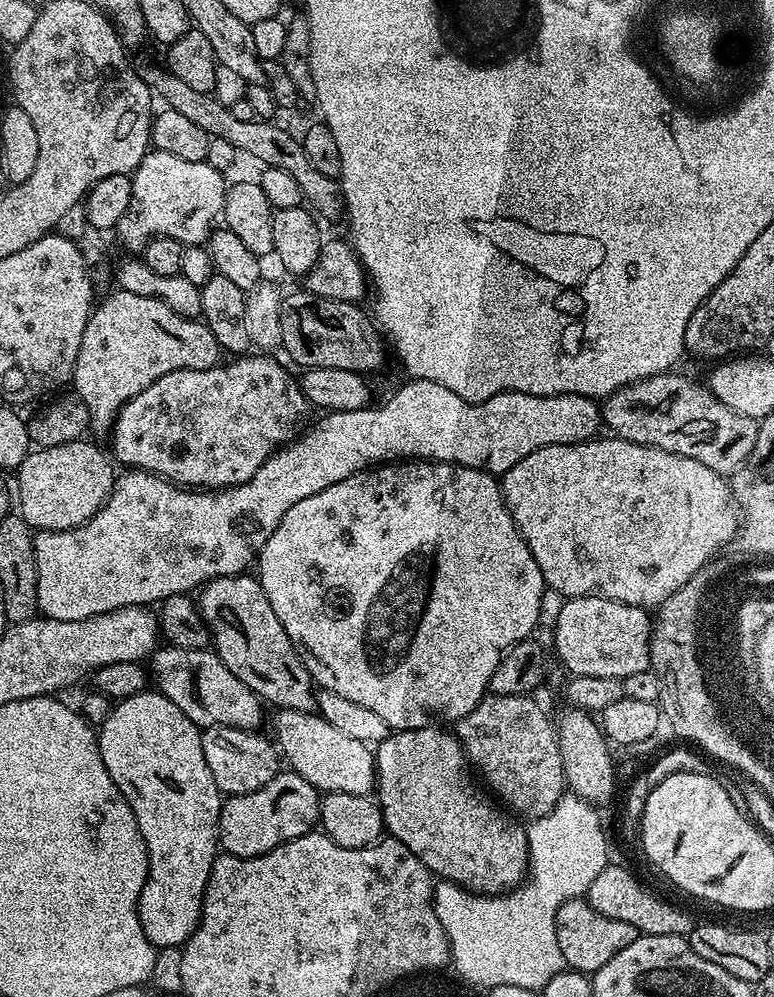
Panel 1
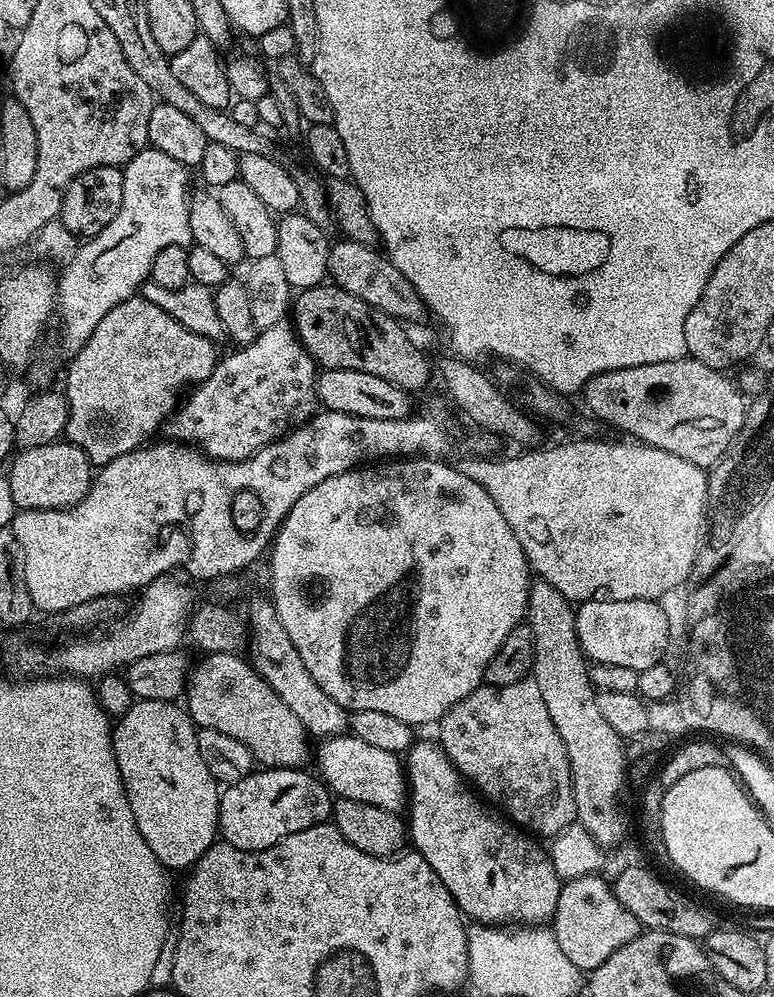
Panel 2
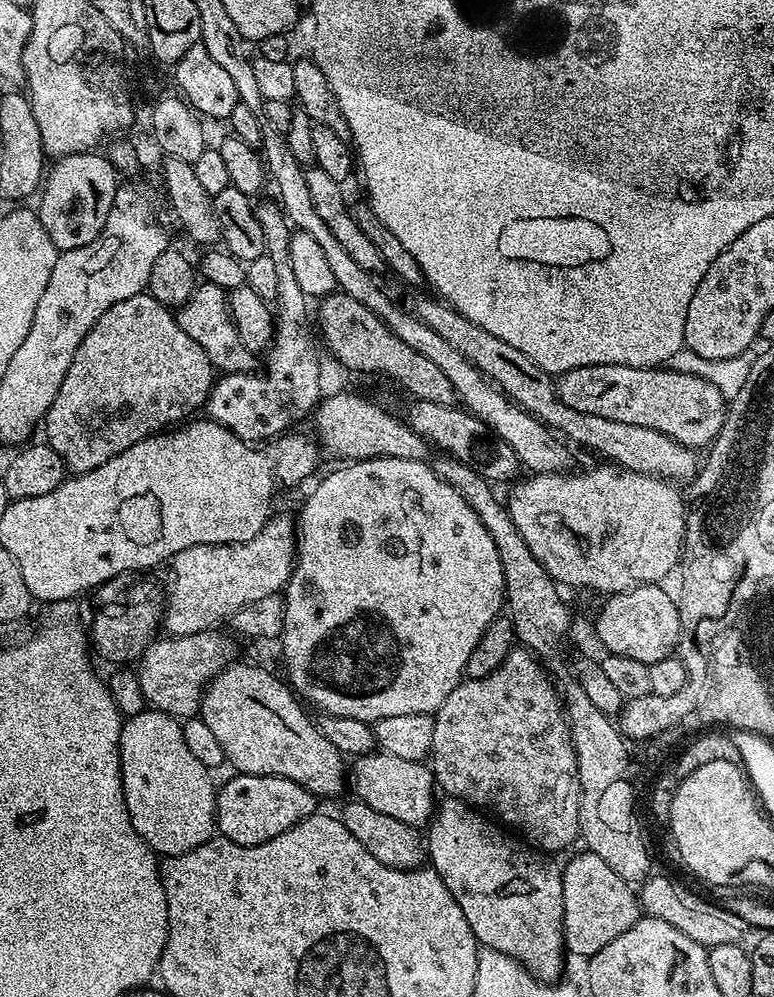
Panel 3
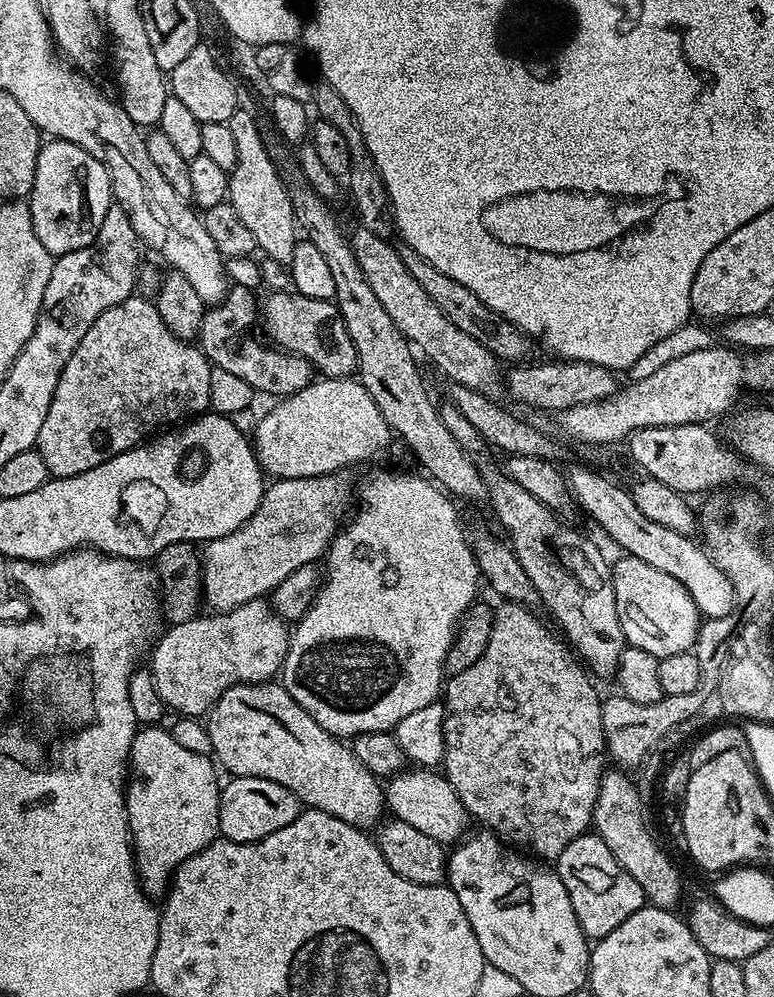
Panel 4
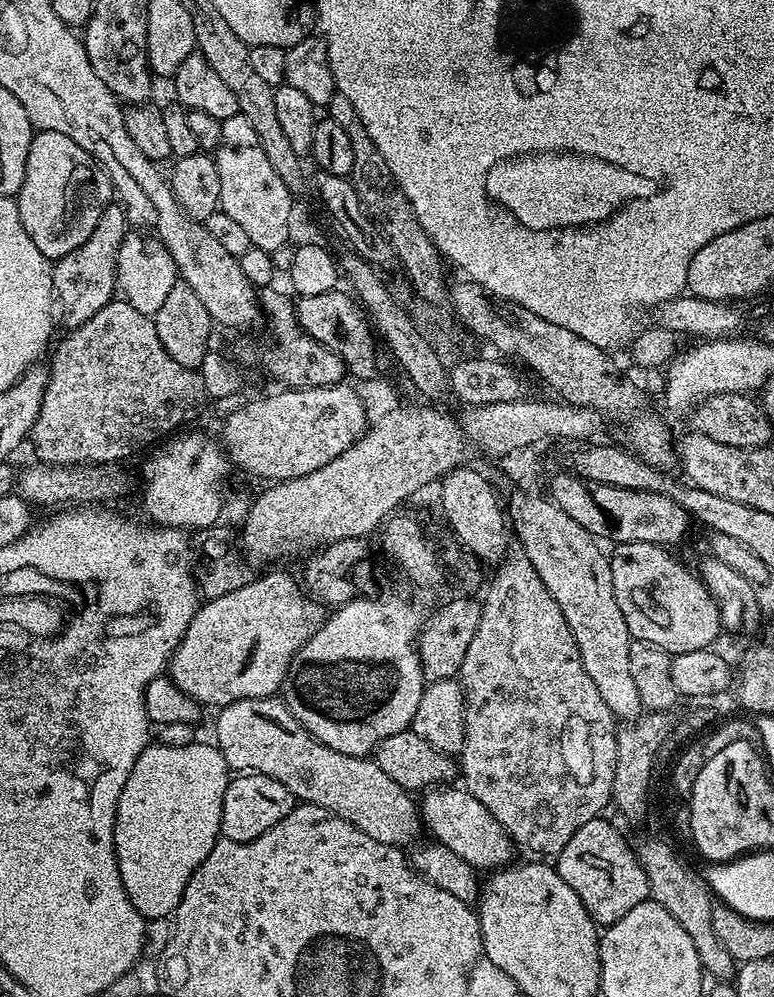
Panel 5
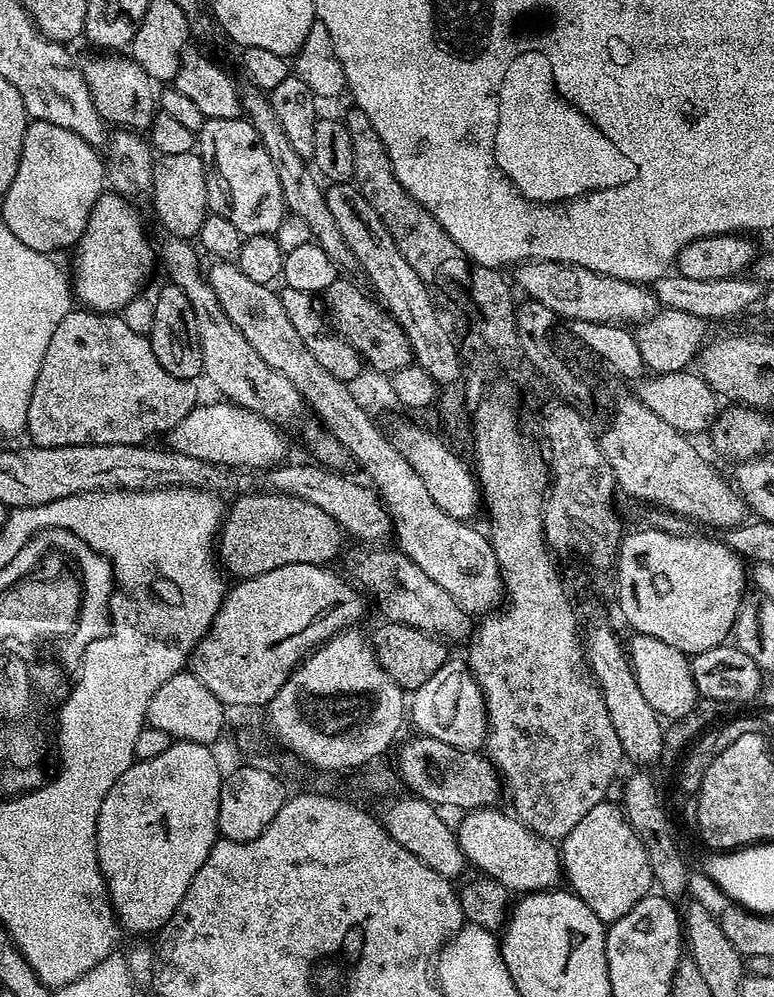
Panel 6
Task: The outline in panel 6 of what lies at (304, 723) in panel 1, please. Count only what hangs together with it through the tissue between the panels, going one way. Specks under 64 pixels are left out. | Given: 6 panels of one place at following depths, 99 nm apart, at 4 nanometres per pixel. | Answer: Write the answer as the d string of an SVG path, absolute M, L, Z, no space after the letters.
M499 807L474 808L463 813L460 825L455 825L456 841L464 852L465 861L476 867L477 873L494 878L503 888L512 894L527 894L529 892L546 892L557 887L556 883L562 880L562 852L553 841L534 834L531 830L516 819L515 815L507 811L499 812Z

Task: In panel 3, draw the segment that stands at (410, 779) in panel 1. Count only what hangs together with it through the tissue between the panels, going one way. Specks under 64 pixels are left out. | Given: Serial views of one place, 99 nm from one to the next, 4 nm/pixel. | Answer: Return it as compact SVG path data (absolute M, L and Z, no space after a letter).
M444 798L433 811L426 828L426 856L446 882L446 890L454 894L454 902L462 906L477 945L514 958L538 980L561 979L566 957L564 907L562 872L552 861L555 859L509 834L483 811L455 798Z

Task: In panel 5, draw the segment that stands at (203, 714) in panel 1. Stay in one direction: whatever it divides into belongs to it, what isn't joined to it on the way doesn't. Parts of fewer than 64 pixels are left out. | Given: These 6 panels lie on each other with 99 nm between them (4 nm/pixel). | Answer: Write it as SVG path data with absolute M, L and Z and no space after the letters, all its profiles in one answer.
M276 696L250 698L227 704L216 715L214 743L236 774L257 772L282 782L297 801L330 810L338 818L370 834L374 842L403 849L421 839L422 821L417 801L376 764L375 759L338 754L318 742L290 714L283 699Z

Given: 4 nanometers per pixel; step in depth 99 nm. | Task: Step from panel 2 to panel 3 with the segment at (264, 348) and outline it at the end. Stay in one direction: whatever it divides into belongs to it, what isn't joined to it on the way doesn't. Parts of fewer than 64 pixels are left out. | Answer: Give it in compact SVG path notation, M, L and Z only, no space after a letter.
M279 203L255 205L256 217L258 218L258 226L262 226L262 234L266 234L266 260L272 264L276 275L278 276L278 288L275 303L281 304L284 308L276 308L274 312L274 335L272 343L266 349L266 355L263 357L264 364L268 369L265 372L253 370L250 372L229 372L221 375L219 379L213 383L212 392L208 396L206 405L207 419L218 422L222 426L226 426L226 430L230 430L239 438L239 440L247 440L249 442L260 442L256 440L271 441L273 438L279 437L281 434L287 433L291 424L296 424L299 420L304 420L313 415L317 409L317 405L322 400L320 394L320 356L316 353L316 348L312 345L312 336L308 333L308 316L304 313L304 304L306 298L302 294L302 286L298 286L298 282L294 278L294 270L290 270L290 238L293 229L290 227L288 220Z

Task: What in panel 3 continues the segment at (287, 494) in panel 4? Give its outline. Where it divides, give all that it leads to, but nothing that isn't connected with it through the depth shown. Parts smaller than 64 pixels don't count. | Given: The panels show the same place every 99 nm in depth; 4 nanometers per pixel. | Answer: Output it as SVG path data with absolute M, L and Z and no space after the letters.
M273 514L268 517L266 526L241 544L203 544L190 546L172 557L172 585L166 588L164 619L162 628L168 636L185 636L215 629L227 621L238 610L258 602L262 598L277 595L292 577L292 565L296 559L296 526L293 517Z

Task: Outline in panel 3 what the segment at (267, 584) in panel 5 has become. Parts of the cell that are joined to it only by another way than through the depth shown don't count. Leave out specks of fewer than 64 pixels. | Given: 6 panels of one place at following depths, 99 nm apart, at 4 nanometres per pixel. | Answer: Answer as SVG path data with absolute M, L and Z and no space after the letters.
M224 630L153 640L152 645L141 654L136 672L145 705L151 706L155 711L164 712L167 716L195 717L199 713L200 700L204 697L209 682L237 659L237 641L227 631L220 631Z

